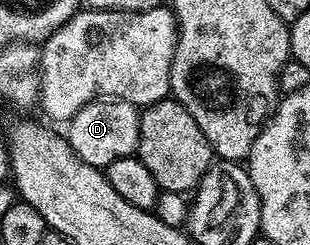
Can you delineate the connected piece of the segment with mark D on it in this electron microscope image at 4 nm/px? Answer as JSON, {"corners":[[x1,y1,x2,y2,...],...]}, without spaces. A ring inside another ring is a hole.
{"corners":[[115,98,91,100,67,121,66,139,74,154,82,158,82,162,90,162,90,166,106,170,110,162,118,162,118,158,126,158,135,153,140,137,140,114,141,109,129,100]]}

